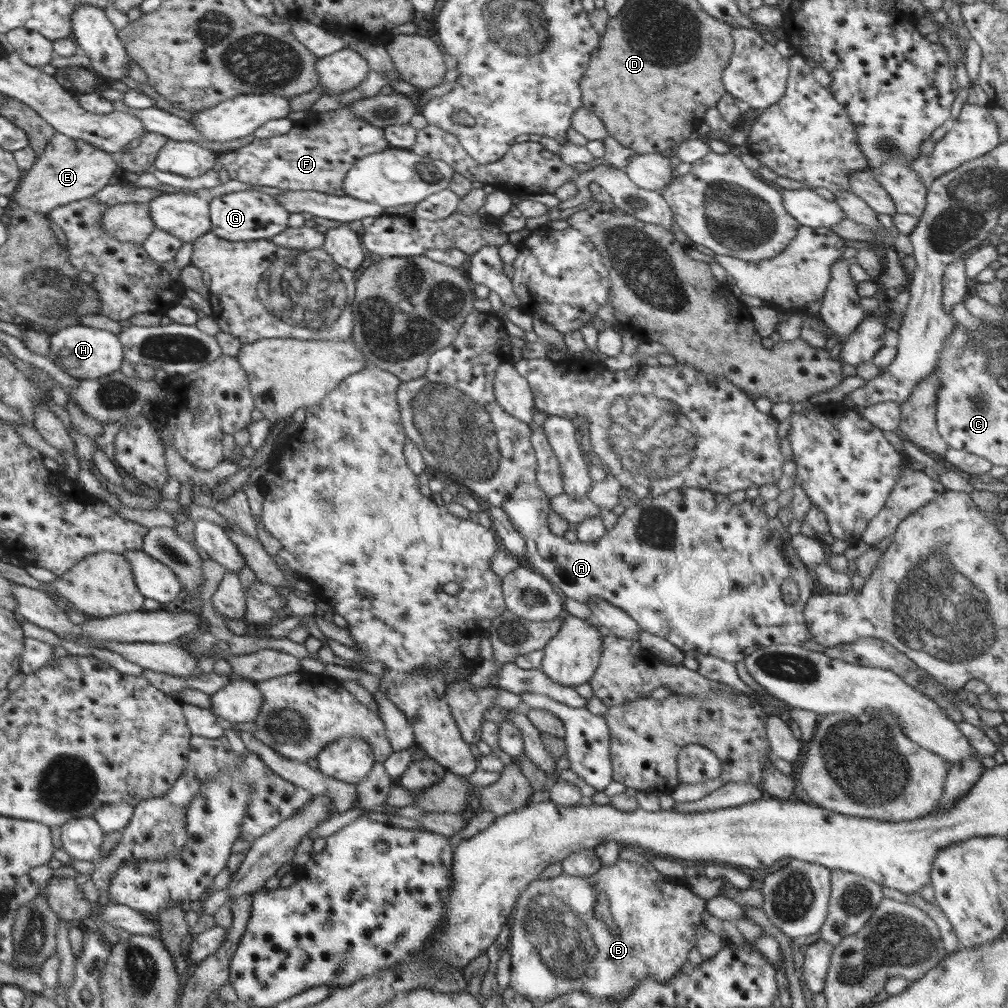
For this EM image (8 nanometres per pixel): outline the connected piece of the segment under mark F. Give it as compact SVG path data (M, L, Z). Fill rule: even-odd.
M344 106L319 113L310 110L302 120L294 122L294 127L288 133L270 138L255 137L245 146L219 154L219 161L230 179L249 185L347 196L343 181L349 170L361 158L382 152L388 146L384 129L364 122Z

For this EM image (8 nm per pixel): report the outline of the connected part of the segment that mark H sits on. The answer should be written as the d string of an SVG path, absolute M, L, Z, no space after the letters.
M70 325L50 335L50 360L68 376L78 379L97 379L118 371L124 359L123 344L117 335L86 325Z

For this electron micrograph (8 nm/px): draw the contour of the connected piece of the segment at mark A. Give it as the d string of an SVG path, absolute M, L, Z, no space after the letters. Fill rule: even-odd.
M474 309L473 312L470 312L466 316L452 344L446 348L440 348L430 355L427 371L424 375L414 380L401 381L397 390L397 402L402 426L404 426L407 438L412 440L413 444L420 450L421 456L432 474L444 478L446 481L457 483L461 489L467 492L476 492L482 500L490 502L492 506L502 508L508 515L508 518L510 518L512 526L516 528L516 532L526 542L524 561L528 562L537 573L540 573L546 580L549 580L558 590L564 593L566 598L574 598L574 600L587 605L590 598L602 598L602 600L623 610L630 618L633 618L639 624L641 630L668 639L668 642L675 645L686 656L693 656L694 652L698 652L698 654L722 658L725 662L730 662L735 666L737 662L744 661L756 650L767 648L772 644L786 643L802 646L802 643L806 642L806 640L814 640L812 634L810 634L810 630L808 630L808 626L806 626L804 607L806 607L808 599L818 588L817 583L810 578L807 565L800 560L800 556L792 548L792 536L787 528L782 525L776 516L774 518L767 516L766 512L764 512L764 507L760 508L752 505L751 500L744 500L740 504L734 504L728 500L728 495L726 494L682 485L680 488L667 493L654 494L643 499L638 499L636 505L632 506L632 508L626 508L624 513L618 517L613 528L608 529L594 543L582 541L569 542L563 536L554 536L550 532L550 528L548 528L548 515L551 511L550 504L548 504L550 497L542 492L542 489L538 486L538 482L536 482L537 460L531 446L532 427L508 414L495 399L494 373L496 373L496 367L502 361L512 361L512 347L502 320L491 311L478 312L478 310ZM786 578L795 580L799 588L798 600L794 604L786 604L782 598L781 585Z

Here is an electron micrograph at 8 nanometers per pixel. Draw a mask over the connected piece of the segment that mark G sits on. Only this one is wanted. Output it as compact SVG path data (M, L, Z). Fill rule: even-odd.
M246 190L244 192L232 192L224 194L220 198L214 198L209 204L211 230L209 231L218 239L229 242L249 242L252 240L271 240L288 227L289 214L279 206L275 197Z

